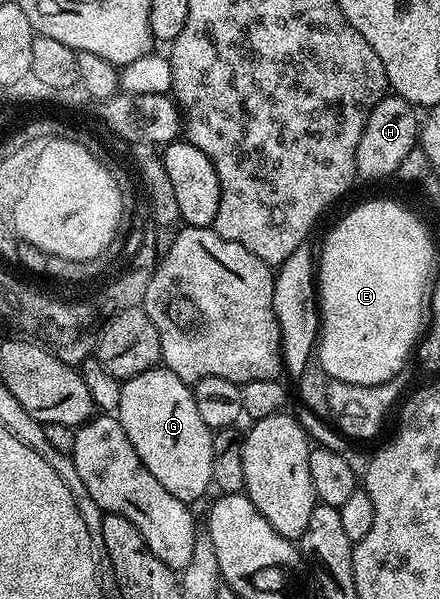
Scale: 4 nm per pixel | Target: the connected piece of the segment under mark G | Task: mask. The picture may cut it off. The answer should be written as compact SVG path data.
M159 365L122 383L116 417L140 461L180 501L193 504L212 484L212 428L204 425L191 384Z

